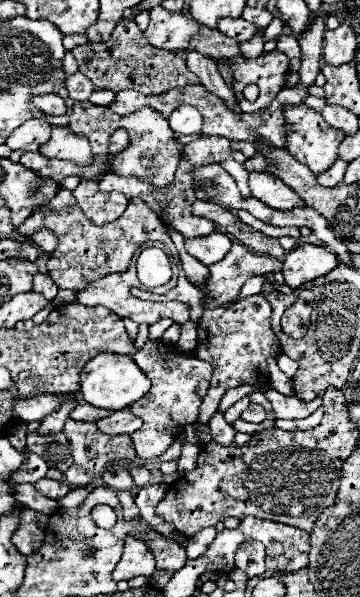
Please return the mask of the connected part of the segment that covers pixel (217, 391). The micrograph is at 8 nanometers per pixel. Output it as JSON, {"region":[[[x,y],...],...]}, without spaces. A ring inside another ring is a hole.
{"region":[[[261,294],[239,300],[231,308],[205,310],[197,326],[199,326],[199,344],[195,356],[213,366],[211,388],[199,410],[199,422],[207,424],[209,418],[217,412],[225,390],[241,384],[251,384],[255,388],[265,388],[269,384],[267,358],[269,356],[277,358],[281,354],[281,346],[271,330],[271,306]]]}

